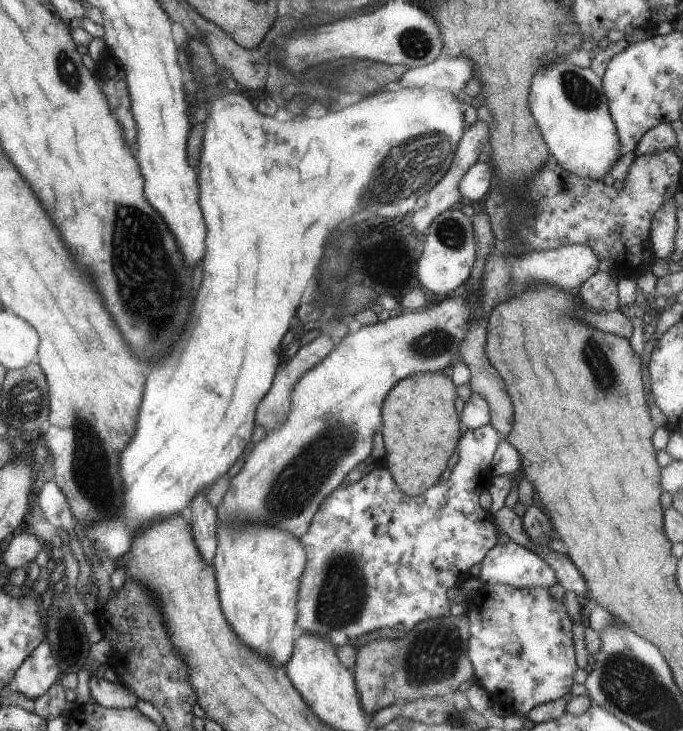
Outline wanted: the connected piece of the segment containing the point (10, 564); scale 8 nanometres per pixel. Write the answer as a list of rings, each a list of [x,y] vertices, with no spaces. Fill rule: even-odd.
[[[25,532],[17,534],[3,548],[1,562],[10,569],[17,568],[17,566],[31,568],[37,552],[41,550],[41,544],[42,542],[34,535],[27,535]]]

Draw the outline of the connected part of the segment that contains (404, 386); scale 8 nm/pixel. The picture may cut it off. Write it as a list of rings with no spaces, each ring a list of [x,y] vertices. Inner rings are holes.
[[[443,371],[423,372],[398,380],[383,399],[381,436],[385,454],[382,464],[399,490],[407,496],[414,497],[425,492],[446,473],[447,460],[460,437],[455,388],[450,376]]]

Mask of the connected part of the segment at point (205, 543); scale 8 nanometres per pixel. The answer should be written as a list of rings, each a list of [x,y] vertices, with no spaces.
[[[199,490],[191,496],[186,506],[190,512],[189,528],[193,536],[193,544],[205,564],[212,566],[217,539],[215,538],[216,512],[205,498],[205,491]]]

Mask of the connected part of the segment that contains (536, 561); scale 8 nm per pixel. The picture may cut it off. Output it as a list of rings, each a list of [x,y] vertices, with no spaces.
[[[511,540],[506,544],[494,544],[489,548],[489,552],[480,560],[479,566],[480,570],[476,578],[484,587],[493,584],[507,584],[515,588],[541,587],[548,589],[557,583],[555,572],[545,560],[539,558],[526,546]]]

